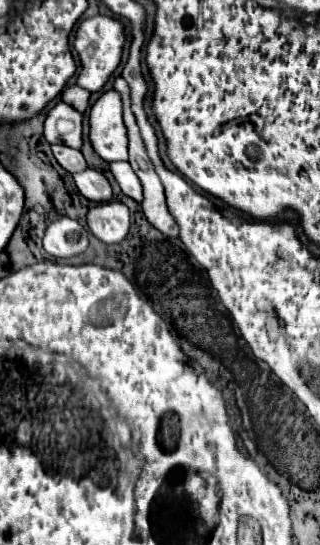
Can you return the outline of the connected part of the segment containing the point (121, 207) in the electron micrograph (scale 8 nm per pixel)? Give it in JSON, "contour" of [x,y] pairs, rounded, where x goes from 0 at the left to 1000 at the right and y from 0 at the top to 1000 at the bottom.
{"contour":[[[322,371],[272,393],[278,422],[328,448],[372,448],[409,415],[403,382],[378,371]]]}

